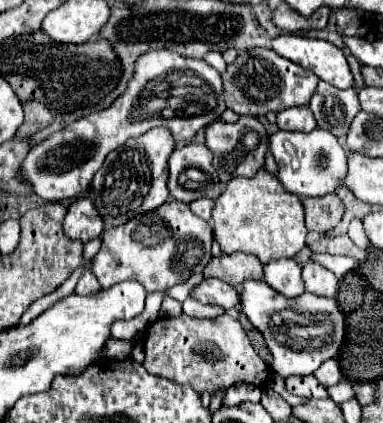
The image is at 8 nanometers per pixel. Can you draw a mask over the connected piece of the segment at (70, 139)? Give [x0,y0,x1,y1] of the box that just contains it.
[23,50,225,202]

